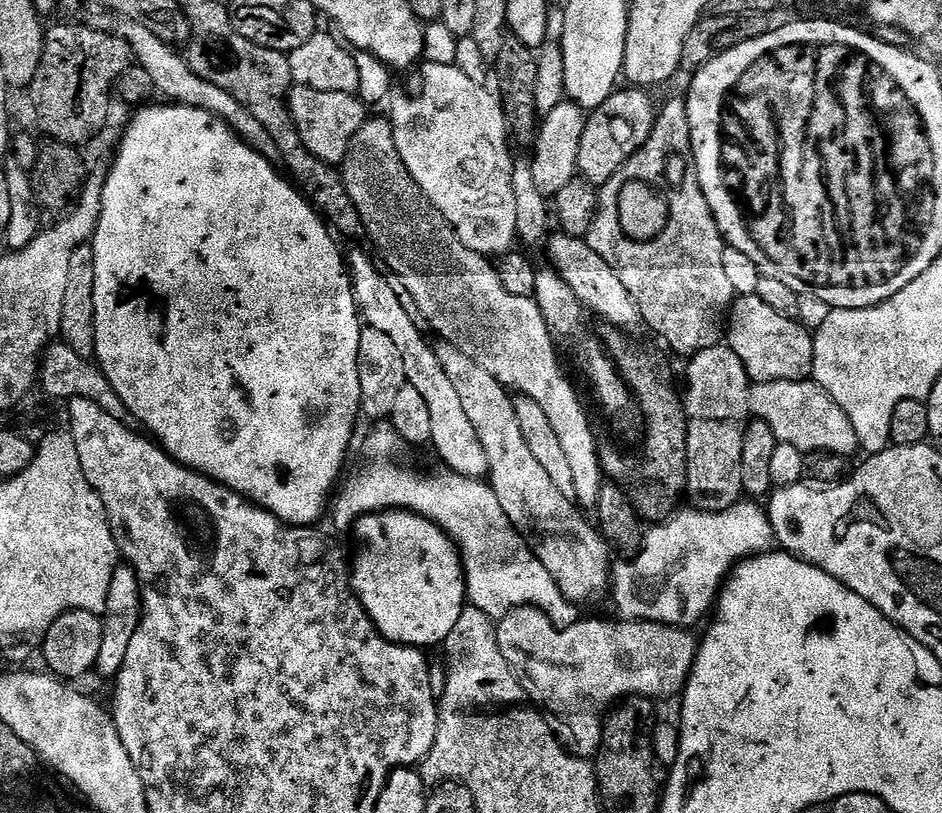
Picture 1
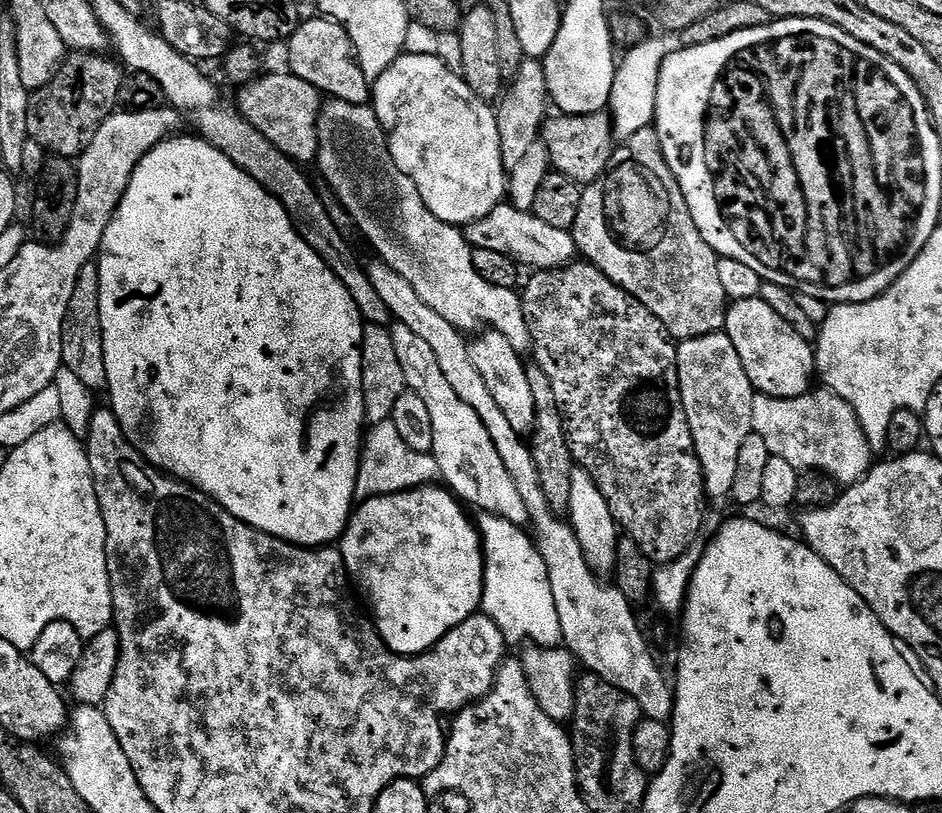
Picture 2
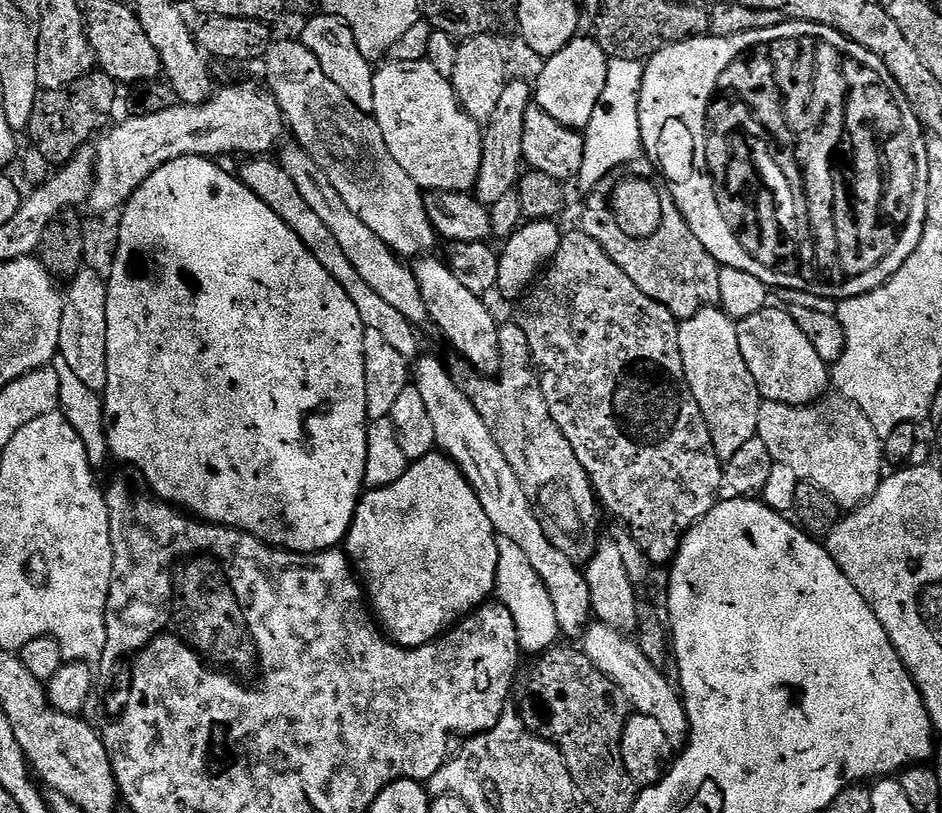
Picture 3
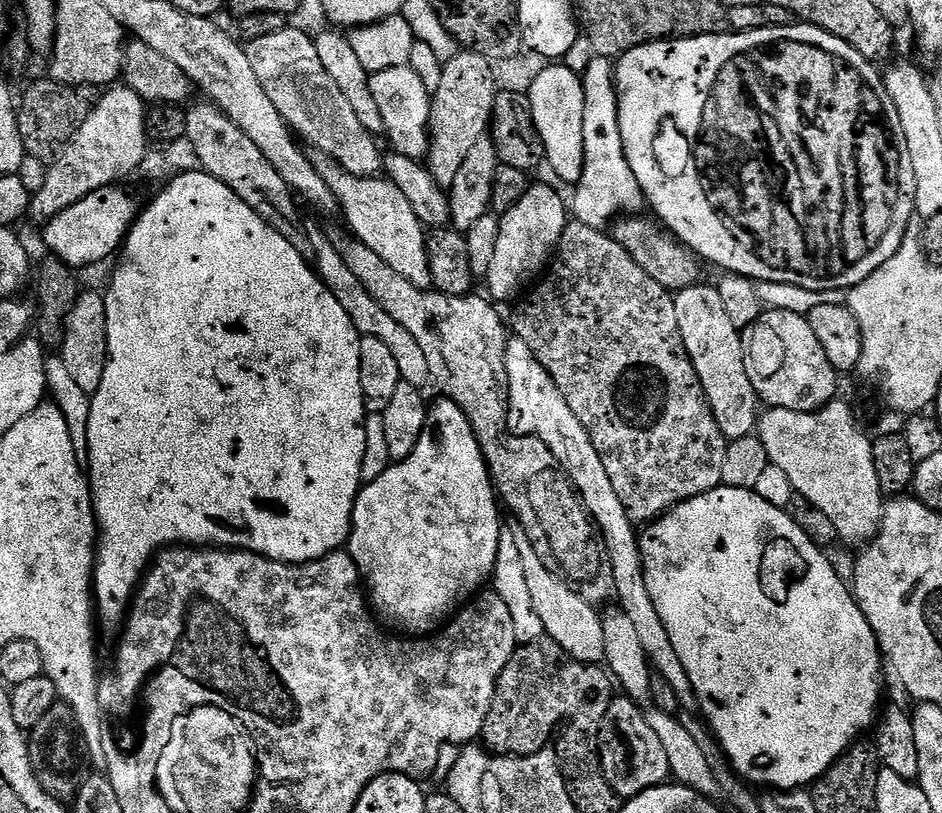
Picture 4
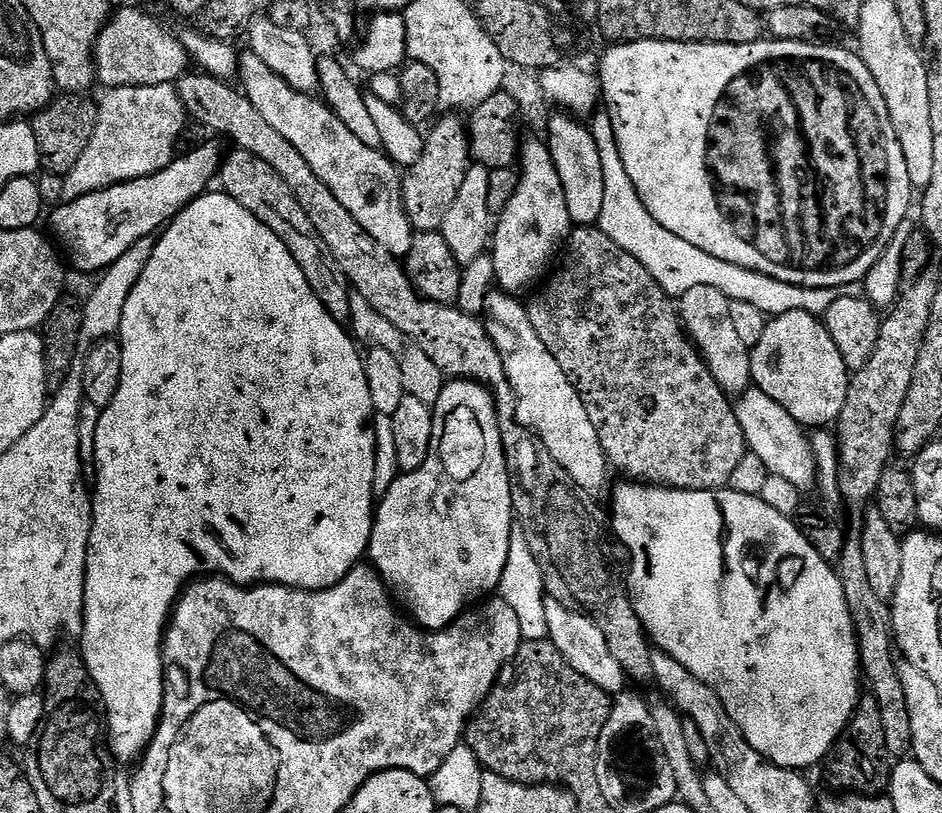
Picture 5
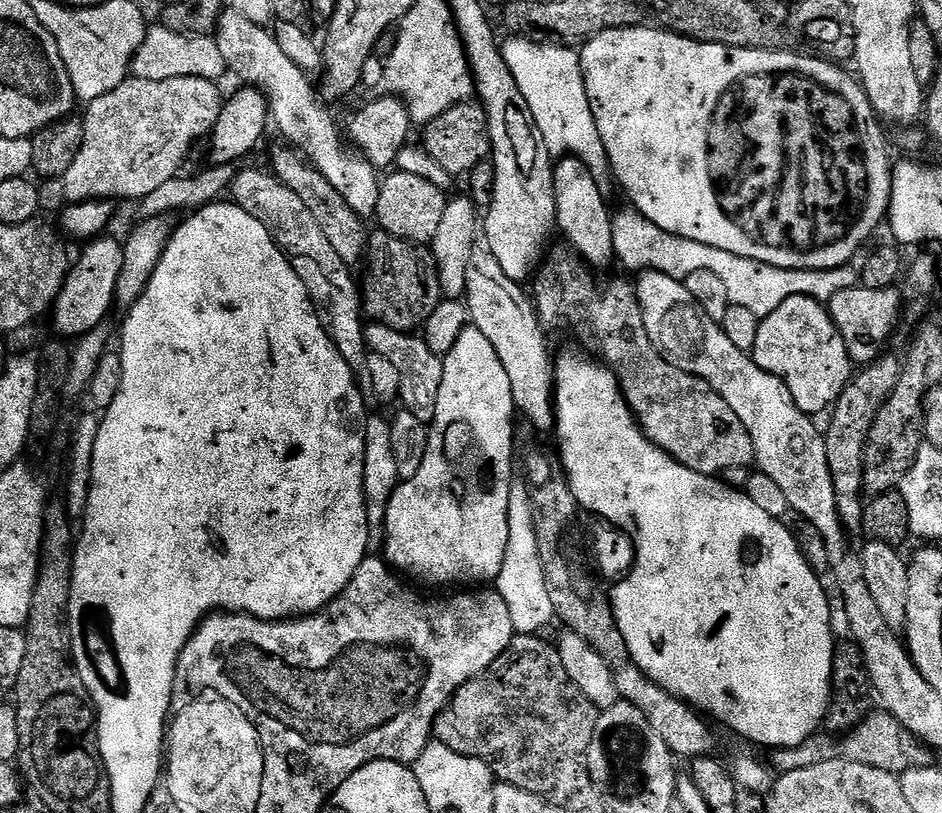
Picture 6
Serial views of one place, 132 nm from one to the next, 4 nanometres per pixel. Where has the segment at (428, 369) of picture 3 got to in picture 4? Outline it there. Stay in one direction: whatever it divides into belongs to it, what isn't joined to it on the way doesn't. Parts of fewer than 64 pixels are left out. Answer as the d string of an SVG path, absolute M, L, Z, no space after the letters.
M516 526L511 529L514 540L518 542L520 553L526 566L526 582L530 586L530 598L534 598L534 610L544 627L544 636L558 642L566 654L584 664L599 665L605 659L606 638L601 613L590 602L586 602L566 582L562 582L550 570L546 570L546 562L538 558L538 550L530 542L523 528Z

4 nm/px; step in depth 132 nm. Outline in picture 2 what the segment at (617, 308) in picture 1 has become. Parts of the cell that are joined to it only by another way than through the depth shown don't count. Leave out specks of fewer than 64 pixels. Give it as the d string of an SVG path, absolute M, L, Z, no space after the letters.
M510 202L494 206L494 210L486 214L486 218L467 225L463 233L473 249L494 250L494 254L509 256L517 265L525 269L528 267L528 270L566 268L578 256L571 231L558 230L558 226L542 222L542 218L538 218L531 211L518 210Z

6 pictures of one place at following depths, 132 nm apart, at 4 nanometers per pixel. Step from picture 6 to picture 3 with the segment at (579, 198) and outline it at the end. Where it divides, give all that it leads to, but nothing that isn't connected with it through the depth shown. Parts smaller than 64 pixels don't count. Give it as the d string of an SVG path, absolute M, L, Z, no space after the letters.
M595 39L571 40L565 48L558 50L558 54L543 61L544 69L540 77L534 80L534 103L542 106L550 118L558 118L562 126L584 130L606 86L608 62L607 54L599 48Z

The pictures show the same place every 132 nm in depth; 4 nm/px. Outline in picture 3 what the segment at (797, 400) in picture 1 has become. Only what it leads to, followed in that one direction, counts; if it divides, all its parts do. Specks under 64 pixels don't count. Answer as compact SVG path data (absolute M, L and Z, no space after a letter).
M839 394L800 406L764 400L758 414L756 435L766 442L775 463L790 466L803 483L826 490L844 510L855 510L865 504L878 490L886 472L882 437L857 405Z

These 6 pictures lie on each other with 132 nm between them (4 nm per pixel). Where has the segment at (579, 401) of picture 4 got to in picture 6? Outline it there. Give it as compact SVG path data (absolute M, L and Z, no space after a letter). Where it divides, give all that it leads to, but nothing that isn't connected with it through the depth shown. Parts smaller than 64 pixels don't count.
M555 247L547 253L546 259L541 263L534 276L534 281L536 280L534 307L540 317L540 323L547 326L549 329L565 328L566 331L573 332L576 336L581 336L590 347L597 348L597 350L600 351L600 353L598 353L599 359L607 364L608 367L611 368L612 373L616 375L616 381L620 383L620 388L624 391L624 397L630 406L632 415L636 417L636 423L639 424L641 430L648 435L648 439L651 440L656 447L662 449L667 456L673 456L682 466L694 470L698 474L713 478L719 477L726 470L734 470L735 468L751 469L753 465L756 464L756 447L750 438L750 434L746 430L746 426L742 426L738 414L734 414L734 410L730 410L730 406L726 406L724 399L722 399L722 397L720 397L705 380L699 380L697 376L691 376L682 370L678 370L674 366L670 366L670 362L666 362L662 358L662 354L658 354L654 342L650 342L650 338L646 332L646 326L644 325L644 319L642 318L642 306L636 297L635 283L629 282L629 284L627 284L624 280L612 280L609 284L596 285L596 280L592 277L592 275L594 275L593 269L585 264L575 252L571 250L565 250L565 252L563 252L560 248L554 248Z

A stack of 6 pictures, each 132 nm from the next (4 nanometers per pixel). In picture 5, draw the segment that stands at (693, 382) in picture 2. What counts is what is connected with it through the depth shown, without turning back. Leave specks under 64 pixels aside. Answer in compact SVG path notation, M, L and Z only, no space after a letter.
M697 286L679 297L678 315L714 382L718 382L726 394L739 394L752 384L752 354L734 330L734 322L730 319L731 305L732 301L722 294L722 290L714 290L714 286Z

